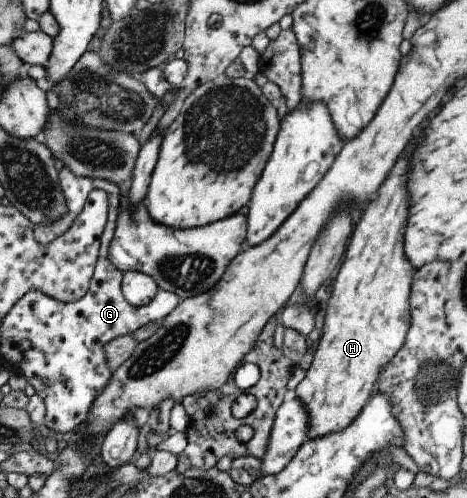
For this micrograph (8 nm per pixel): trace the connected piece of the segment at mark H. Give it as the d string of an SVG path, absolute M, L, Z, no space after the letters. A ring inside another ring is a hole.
M408 145L402 153L402 159L391 167L382 185L375 195L367 201L356 215L350 240L344 248L344 259L332 291L327 300L322 331L318 344L312 354L310 366L304 378L295 386L294 395L305 406L308 414L309 431L305 441L315 440L325 435L343 430L360 413L367 399L375 392L374 387L379 372L387 361L400 349L409 326L410 282L414 267L405 257L402 247L404 228L409 210L409 194L405 190L404 171L406 157L412 145Z

